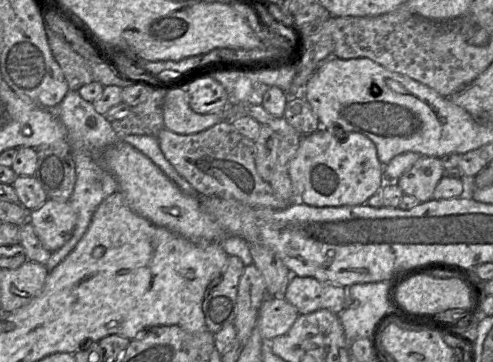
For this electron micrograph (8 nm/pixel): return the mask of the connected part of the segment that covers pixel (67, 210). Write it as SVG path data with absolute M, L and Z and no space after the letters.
M47 200L39 209L31 211L29 222L42 245L50 252L60 249L72 236L77 217L69 202Z

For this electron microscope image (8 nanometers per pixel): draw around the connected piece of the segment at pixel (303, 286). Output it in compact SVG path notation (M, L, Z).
M292 276L283 297L299 314L327 309L340 315L347 303L347 287L324 284L313 277Z

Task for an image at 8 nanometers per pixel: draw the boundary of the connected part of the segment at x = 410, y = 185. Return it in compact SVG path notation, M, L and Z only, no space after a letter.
M421 156L395 182L404 194L414 196L420 202L427 202L433 199L434 190L443 177L444 169L440 158Z

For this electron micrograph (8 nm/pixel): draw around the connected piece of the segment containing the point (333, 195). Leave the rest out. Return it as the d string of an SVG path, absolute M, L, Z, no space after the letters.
M317 130L302 136L295 156L289 162L289 176L297 200L314 207L339 207L366 204L368 199L386 183L384 165L379 161L375 144L365 135L350 132L343 133Z

